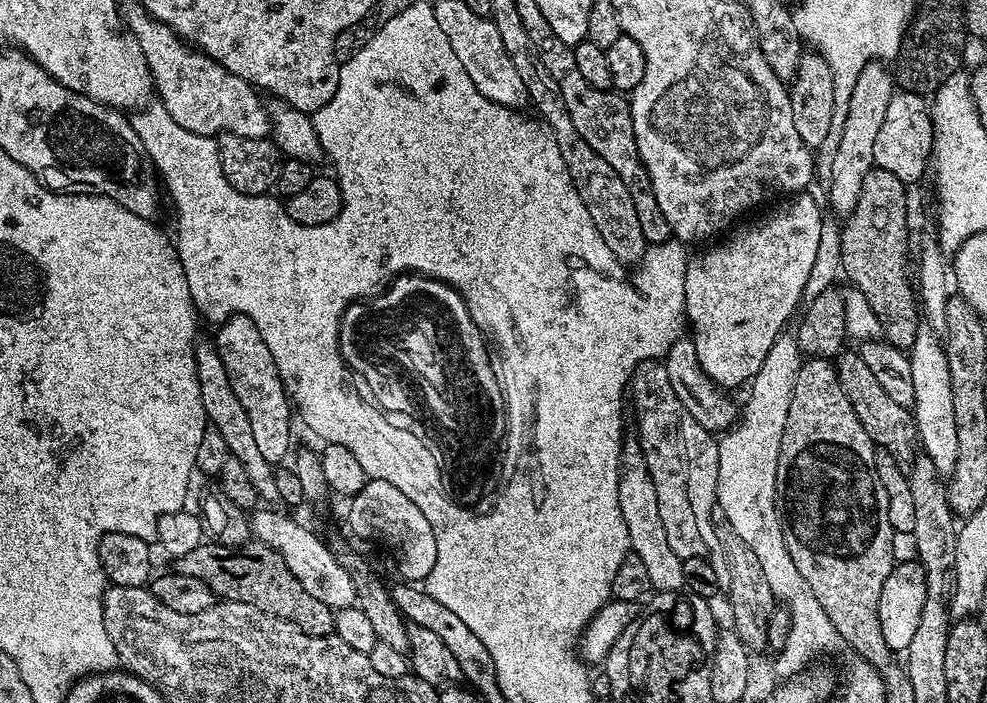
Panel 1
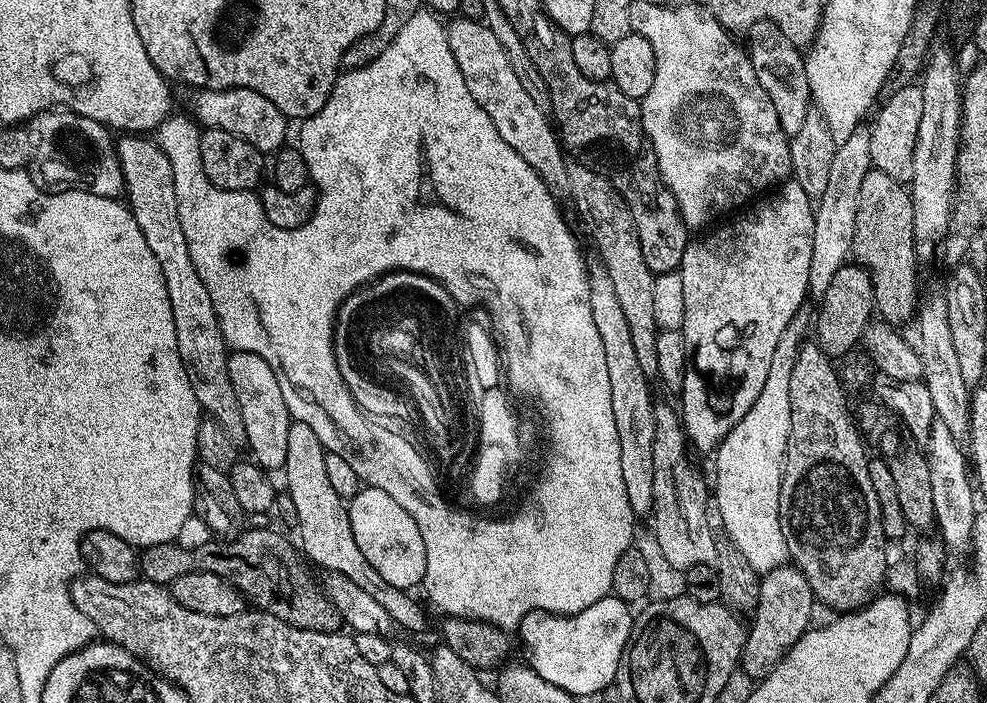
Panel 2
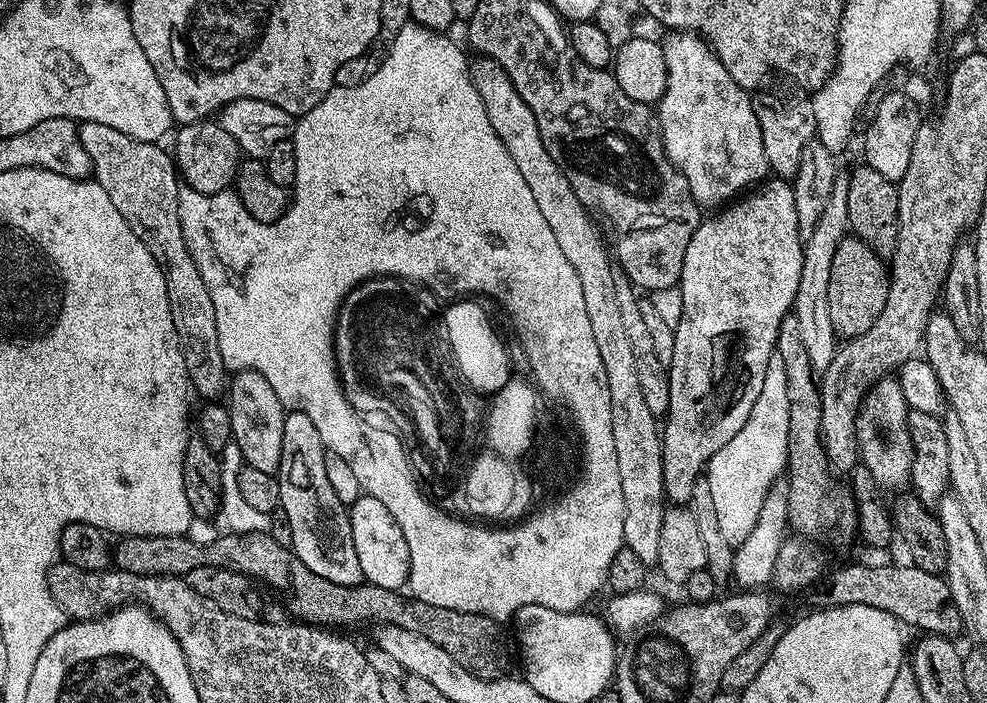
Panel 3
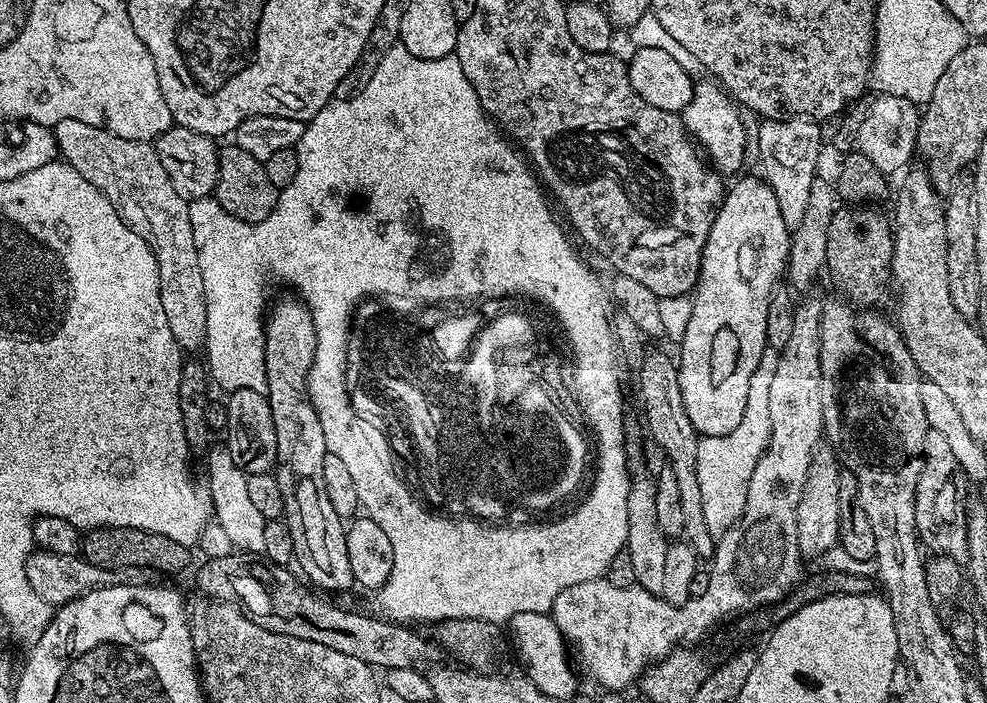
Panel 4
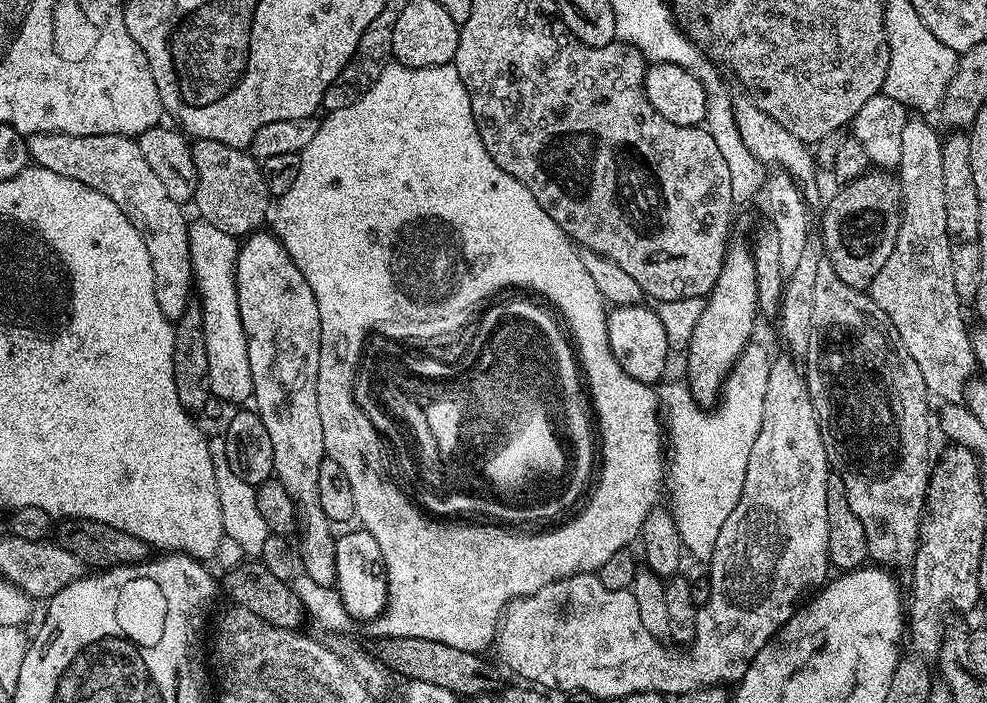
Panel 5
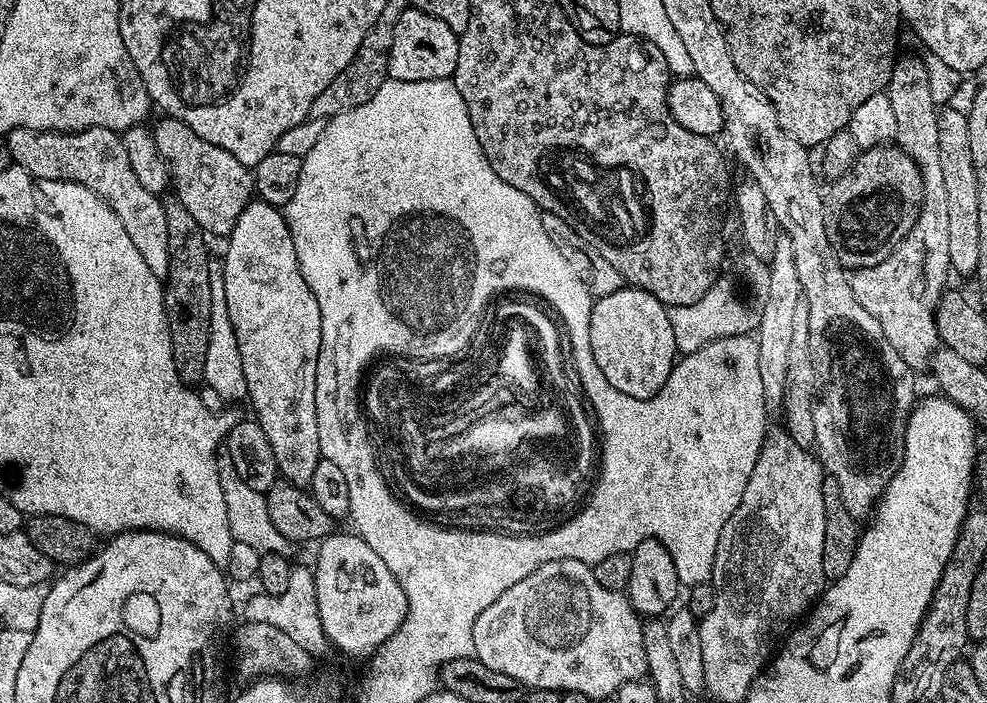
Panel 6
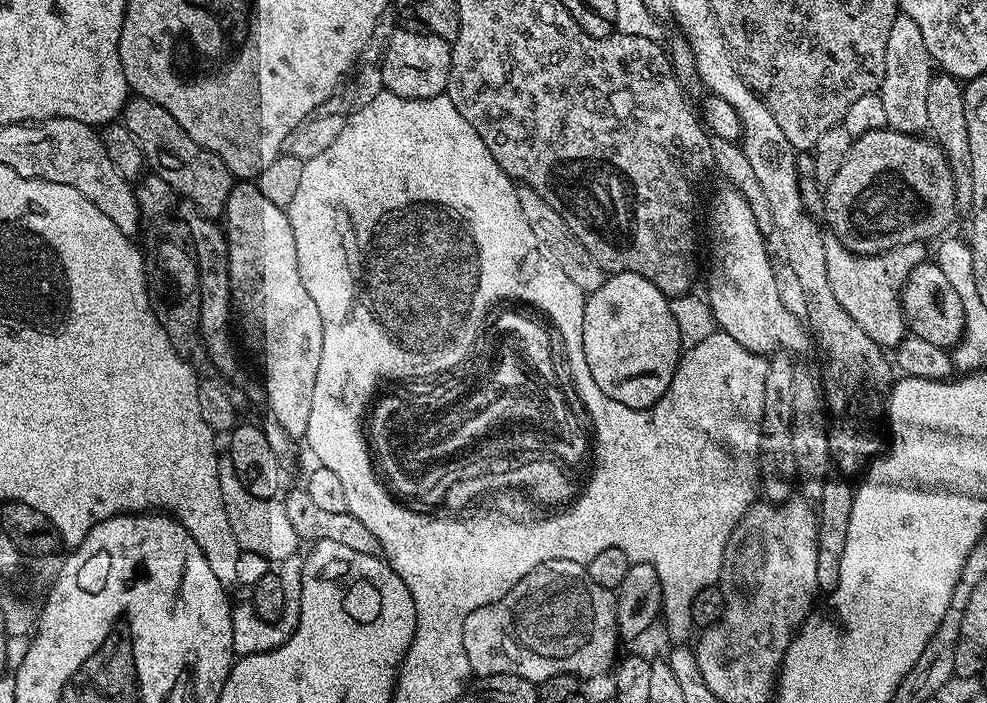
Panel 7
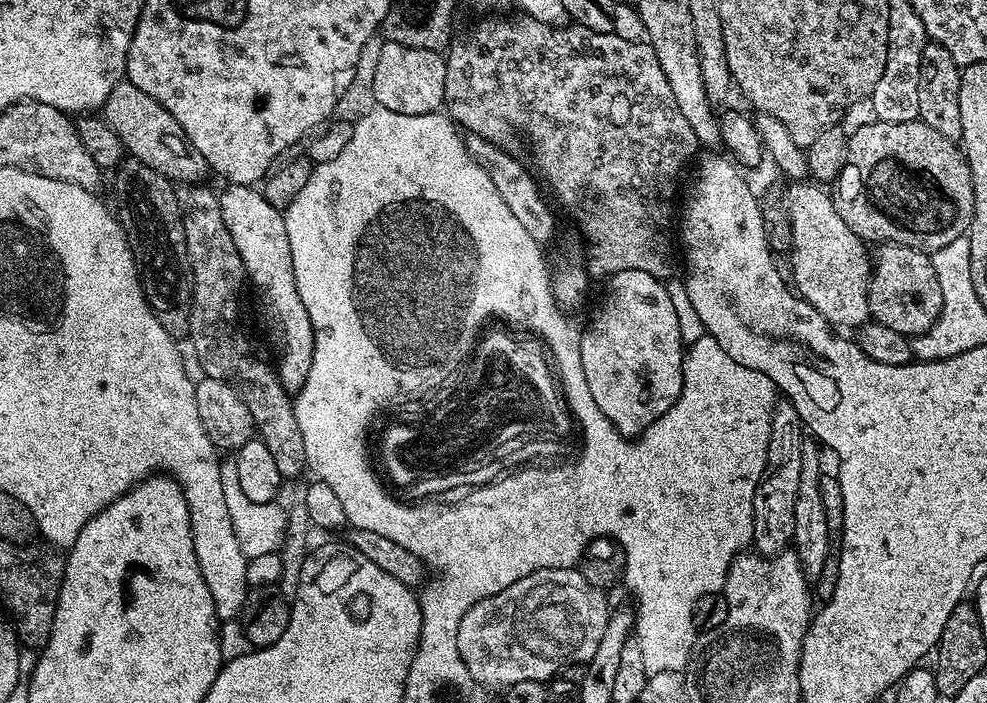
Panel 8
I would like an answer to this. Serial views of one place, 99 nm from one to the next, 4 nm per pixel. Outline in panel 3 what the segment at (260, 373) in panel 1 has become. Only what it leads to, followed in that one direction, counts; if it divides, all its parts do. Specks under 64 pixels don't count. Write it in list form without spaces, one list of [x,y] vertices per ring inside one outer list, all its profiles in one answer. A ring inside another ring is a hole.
[[[254,371],[237,372],[231,377],[226,388],[226,405],[230,414],[232,441],[235,451],[247,467],[263,470],[276,476],[282,462],[282,426],[286,409],[278,398],[274,386]]]

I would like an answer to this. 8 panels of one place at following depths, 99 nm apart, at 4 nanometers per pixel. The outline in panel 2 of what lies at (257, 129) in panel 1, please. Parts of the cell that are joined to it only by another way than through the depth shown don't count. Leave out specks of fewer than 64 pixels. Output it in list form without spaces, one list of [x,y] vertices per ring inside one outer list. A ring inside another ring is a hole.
[[[202,88],[193,96],[196,97],[192,100],[190,112],[197,125],[226,130],[265,154],[275,154],[285,147],[290,121],[274,102],[270,102],[270,98],[262,98],[262,94],[245,88]]]

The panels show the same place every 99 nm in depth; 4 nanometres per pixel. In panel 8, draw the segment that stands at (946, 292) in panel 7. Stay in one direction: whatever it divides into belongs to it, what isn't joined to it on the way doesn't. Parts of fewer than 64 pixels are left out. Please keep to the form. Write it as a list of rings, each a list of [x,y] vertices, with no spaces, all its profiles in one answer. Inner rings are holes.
[[[881,244],[875,249],[872,278],[868,281],[868,311],[875,323],[911,338],[930,330],[941,310],[942,286],[938,286],[929,253],[901,244]]]

